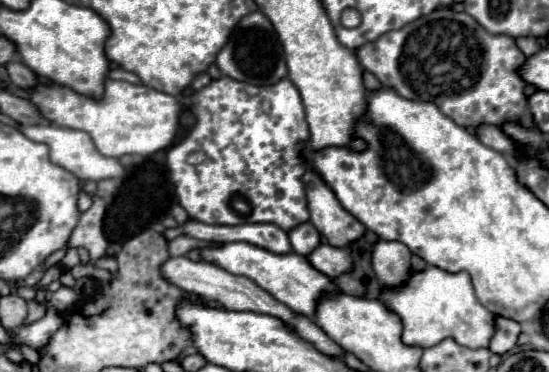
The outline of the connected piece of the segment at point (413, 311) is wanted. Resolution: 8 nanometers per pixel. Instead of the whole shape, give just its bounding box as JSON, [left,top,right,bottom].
[380,266,496,348]

